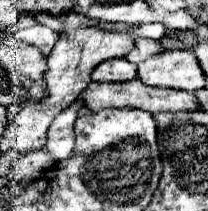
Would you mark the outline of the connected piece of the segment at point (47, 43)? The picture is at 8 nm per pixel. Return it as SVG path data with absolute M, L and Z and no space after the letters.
M33 25L29 29L17 29L17 35L19 35L21 41L39 47L45 57L51 53L55 41L59 39L59 35L55 31L51 31L49 27L45 27L45 25Z

